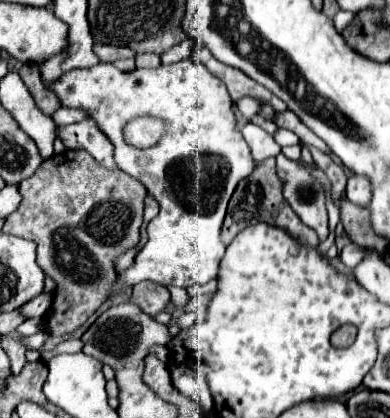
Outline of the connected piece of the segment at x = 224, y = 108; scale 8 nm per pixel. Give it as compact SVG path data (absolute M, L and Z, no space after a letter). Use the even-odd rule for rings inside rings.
M181 60L169 66L159 68L135 68L133 72L121 72L113 64L97 64L87 70L69 70L65 76L47 82L43 80L43 86L59 98L61 106L69 108L81 108L83 112L89 112L89 120L109 136L109 142L113 144L113 158L125 174L139 180L147 192L159 202L159 216L153 220L153 224L147 224L147 244L139 250L135 264L117 274L117 280L107 296L115 298L125 288L131 288L143 280L157 282L161 286L183 286L189 288L193 284L207 284L209 280L217 278L219 262L225 254L225 244L221 242L221 224L225 218L227 202L237 188L237 184L249 176L255 168L251 150L239 130L235 130L235 112L233 112L233 100L225 88L225 84L209 74L201 64L195 64L193 60ZM133 116L161 116L169 128L161 142L149 150L137 150L123 142L123 126Z

